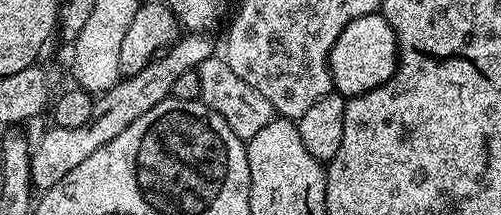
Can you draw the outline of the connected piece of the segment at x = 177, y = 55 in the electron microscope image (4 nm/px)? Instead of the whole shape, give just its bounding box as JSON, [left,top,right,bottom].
[30,32,215,192]

